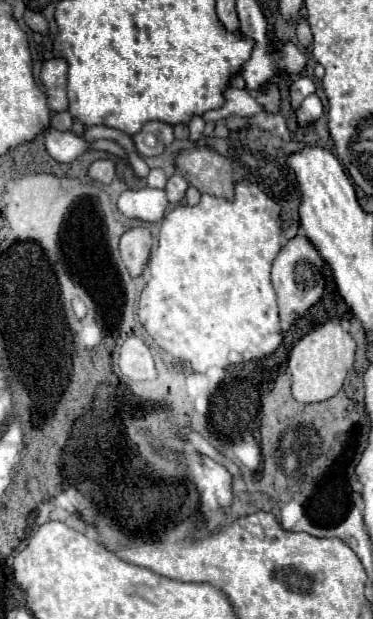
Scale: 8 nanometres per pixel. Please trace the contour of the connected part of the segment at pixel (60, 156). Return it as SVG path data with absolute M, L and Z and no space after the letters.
M45 130L45 148L57 162L73 162L81 152L89 148L89 142L81 140L73 132L59 132L59 130Z

